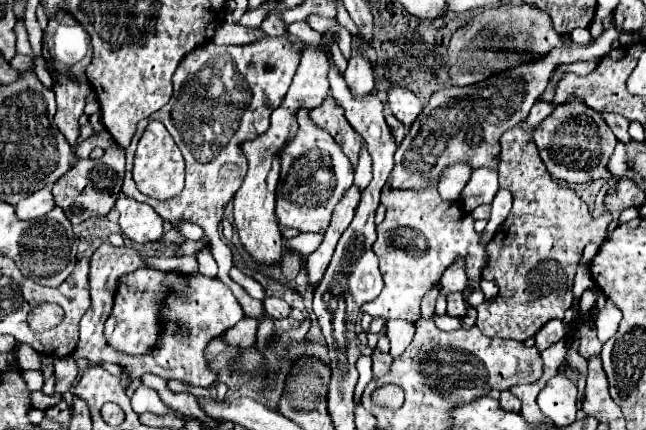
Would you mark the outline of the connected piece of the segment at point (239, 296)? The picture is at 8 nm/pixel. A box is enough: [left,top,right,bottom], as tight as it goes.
[122,36,304,318]

